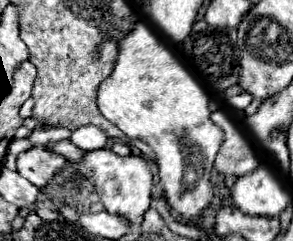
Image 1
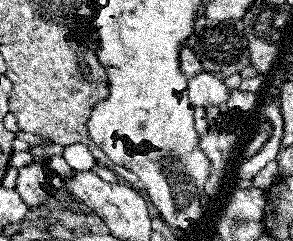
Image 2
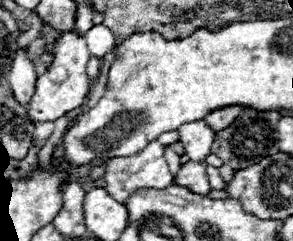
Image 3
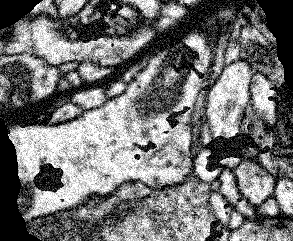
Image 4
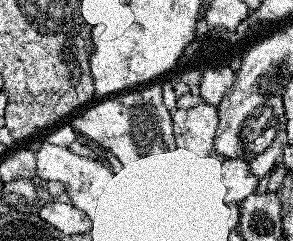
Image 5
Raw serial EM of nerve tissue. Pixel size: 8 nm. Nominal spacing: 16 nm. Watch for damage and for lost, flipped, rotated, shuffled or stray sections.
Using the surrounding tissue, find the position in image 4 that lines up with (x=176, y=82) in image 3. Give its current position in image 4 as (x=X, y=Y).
(x=115, y=141)

